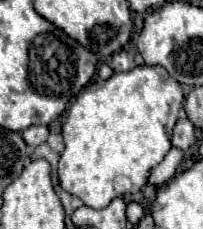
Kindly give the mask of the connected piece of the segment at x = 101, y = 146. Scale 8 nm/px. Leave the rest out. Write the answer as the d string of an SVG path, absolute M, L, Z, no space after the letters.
M136 66L130 72L112 74L108 80L94 80L74 100L62 126L64 152L58 162L58 180L62 190L78 196L90 208L106 208L116 196L136 194L146 182L154 166L158 166L172 148L170 136L184 102L182 86L168 76L162 66Z

